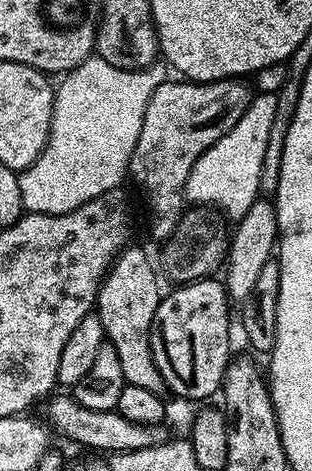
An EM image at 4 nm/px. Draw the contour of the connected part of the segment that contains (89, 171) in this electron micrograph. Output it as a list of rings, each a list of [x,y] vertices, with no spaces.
[[[90,55],[81,65],[64,74],[65,82],[55,89],[53,118],[49,138],[33,165],[20,170],[17,182],[21,192],[21,208],[26,214],[62,217],[87,203],[104,198],[120,183],[131,169],[133,152],[143,127],[143,115],[151,95],[158,89],[167,73],[156,67],[125,70],[113,67],[98,55]]]

